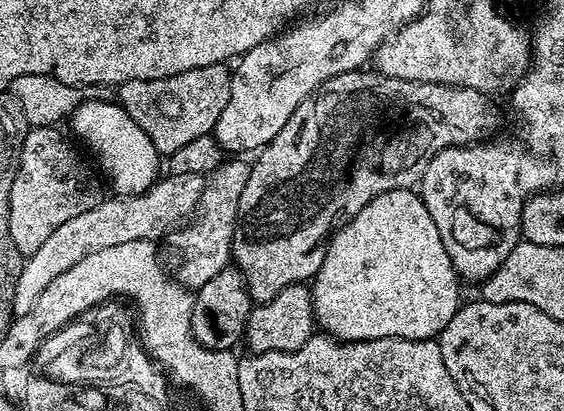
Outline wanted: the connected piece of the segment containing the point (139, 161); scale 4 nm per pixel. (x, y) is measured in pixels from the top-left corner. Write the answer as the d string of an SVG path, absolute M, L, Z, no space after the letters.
M82 99L81 104L73 111L71 123L73 132L79 139L85 140L89 148L93 148L93 156L97 159L96 167L101 167L100 175L113 183L113 192L119 196L143 194L159 179L157 167L162 167L162 157L155 150L151 138L143 134L139 122L127 114L120 103L109 100Z

